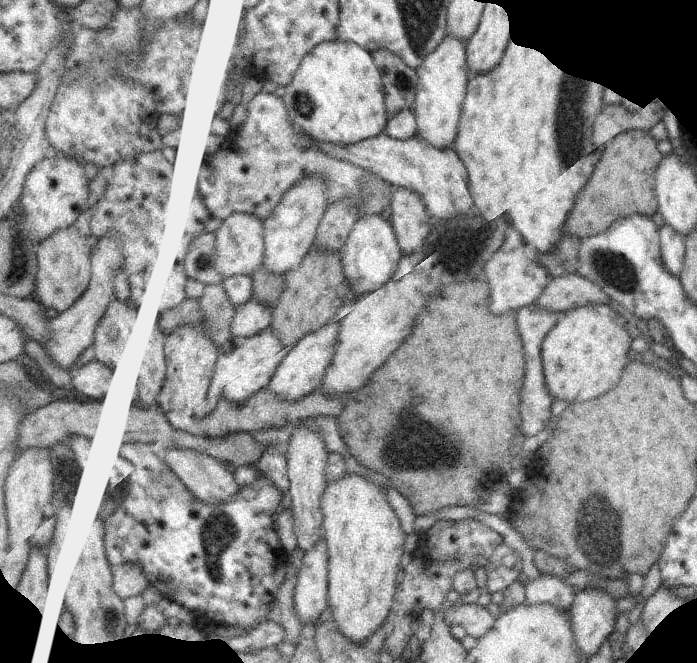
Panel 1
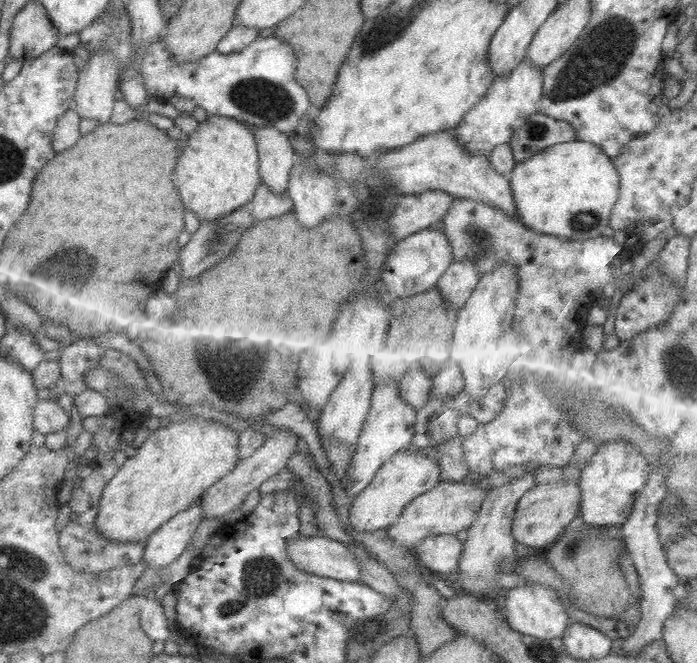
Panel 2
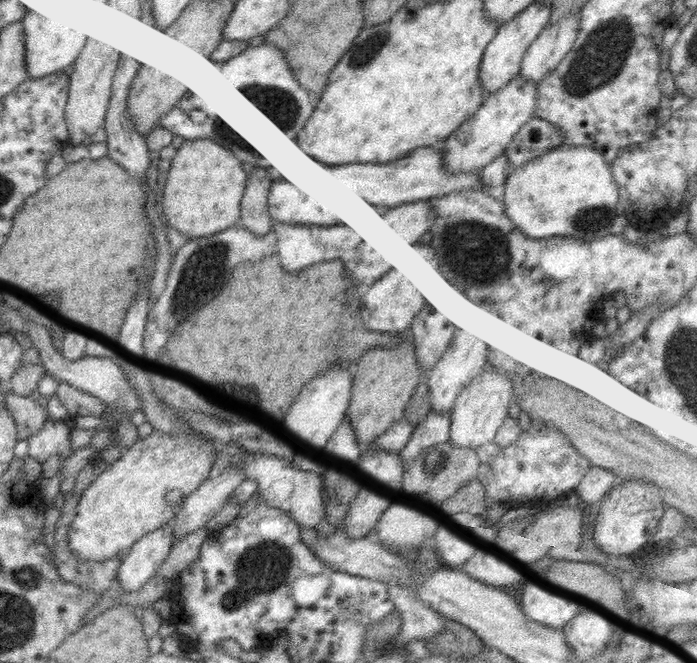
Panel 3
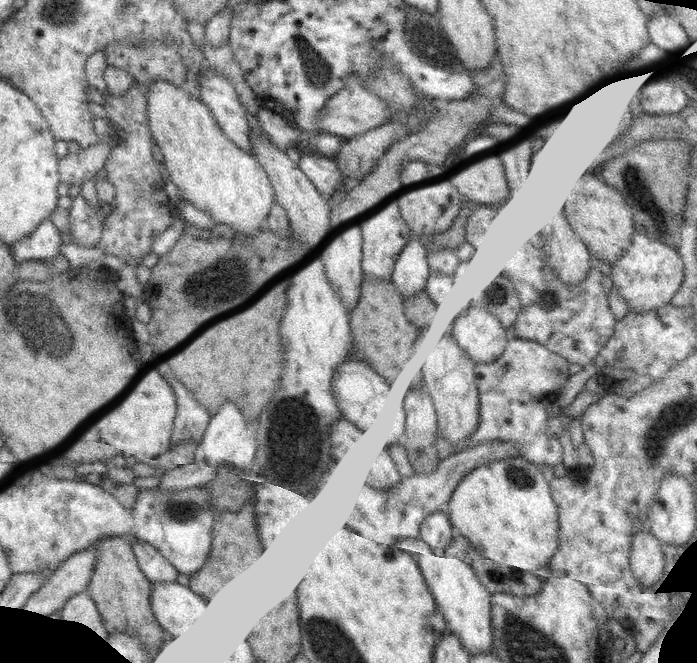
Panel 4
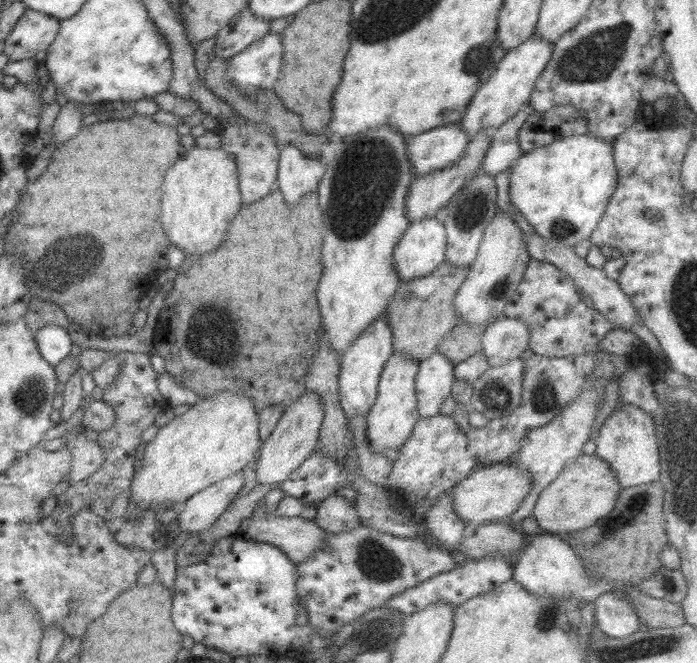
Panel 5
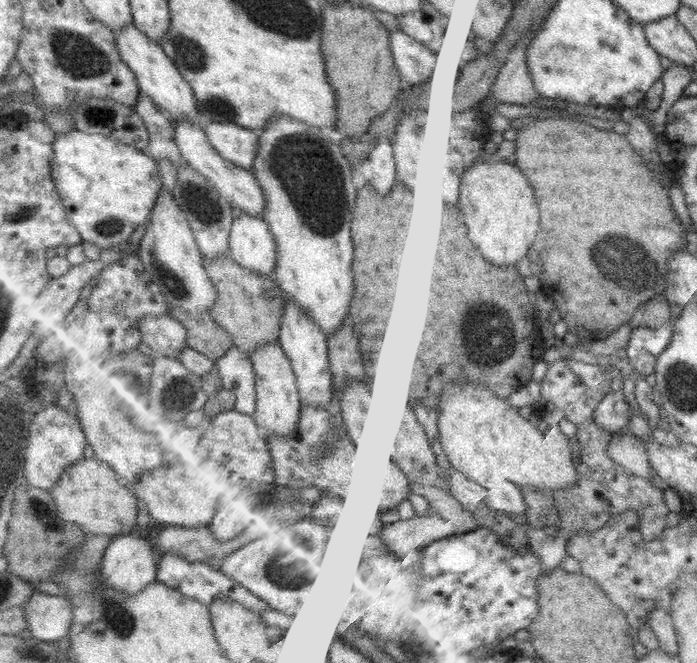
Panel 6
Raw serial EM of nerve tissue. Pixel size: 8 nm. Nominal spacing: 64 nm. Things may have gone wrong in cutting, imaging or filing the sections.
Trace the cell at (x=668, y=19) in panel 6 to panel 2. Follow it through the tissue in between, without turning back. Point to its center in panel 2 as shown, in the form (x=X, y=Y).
(x=31, y=34)

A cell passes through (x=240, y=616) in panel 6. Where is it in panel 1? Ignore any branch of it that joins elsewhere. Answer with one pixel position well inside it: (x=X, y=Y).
(x=29, y=489)

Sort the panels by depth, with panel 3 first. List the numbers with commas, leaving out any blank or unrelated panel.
3, 2, 1, 4, 5, 6

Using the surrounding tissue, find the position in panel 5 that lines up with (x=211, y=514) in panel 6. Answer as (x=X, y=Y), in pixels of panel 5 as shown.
(x=464, y=510)

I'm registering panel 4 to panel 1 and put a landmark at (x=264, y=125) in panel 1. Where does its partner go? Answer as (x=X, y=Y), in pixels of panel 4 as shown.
(x=537, y=437)

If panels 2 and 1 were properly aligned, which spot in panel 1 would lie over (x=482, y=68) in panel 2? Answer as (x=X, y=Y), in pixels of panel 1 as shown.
(x=482, y=90)

